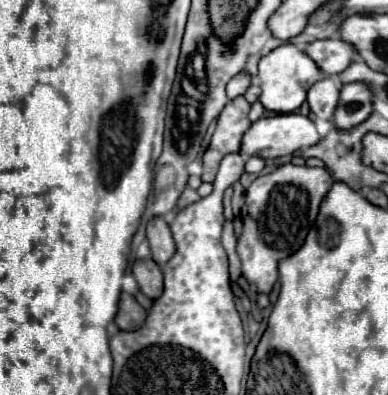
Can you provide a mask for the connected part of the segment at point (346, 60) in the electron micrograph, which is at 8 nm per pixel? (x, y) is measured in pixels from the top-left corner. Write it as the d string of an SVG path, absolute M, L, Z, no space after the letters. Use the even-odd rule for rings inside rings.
M323 39L309 43L303 53L315 61L315 65L325 75L337 75L341 73L357 55L355 49L349 43L343 43L341 39Z

